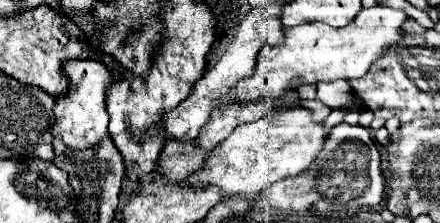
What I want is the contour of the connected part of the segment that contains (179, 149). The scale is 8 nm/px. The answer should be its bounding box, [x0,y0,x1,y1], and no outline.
[160,139,212,181]

